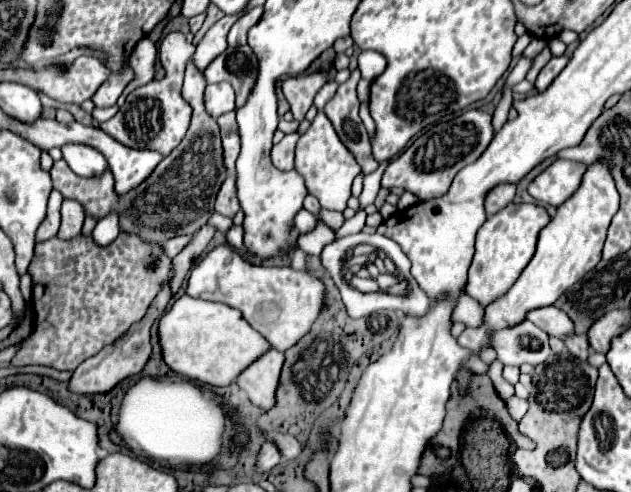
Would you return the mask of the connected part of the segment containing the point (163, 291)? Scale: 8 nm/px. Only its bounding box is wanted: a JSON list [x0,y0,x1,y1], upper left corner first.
[70,268,174,394]

